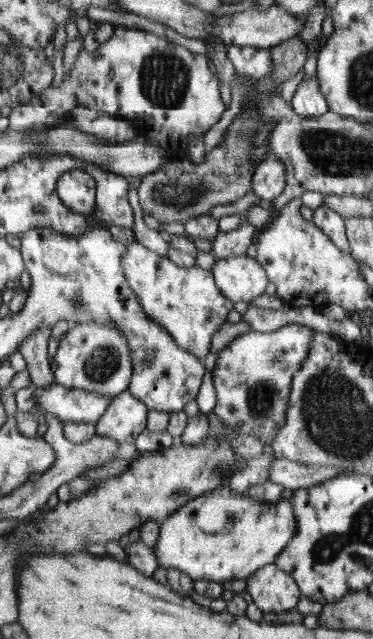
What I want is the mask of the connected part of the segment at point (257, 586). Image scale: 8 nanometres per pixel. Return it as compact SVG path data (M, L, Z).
M275 562L256 571L247 579L247 588L253 602L269 618L272 614L297 609L301 588L295 578Z

